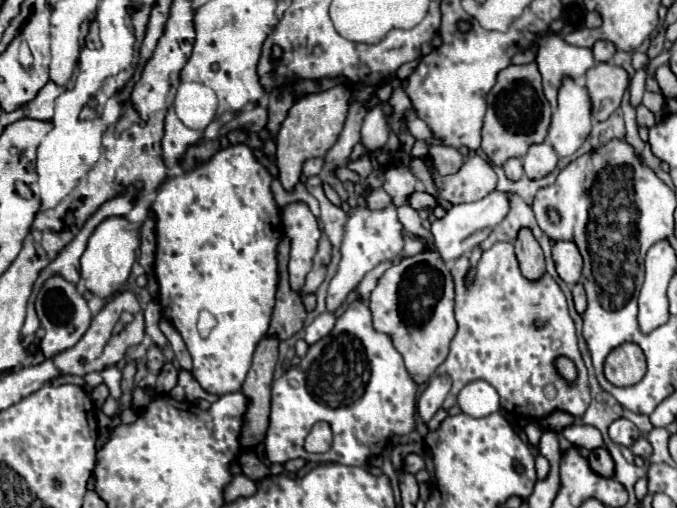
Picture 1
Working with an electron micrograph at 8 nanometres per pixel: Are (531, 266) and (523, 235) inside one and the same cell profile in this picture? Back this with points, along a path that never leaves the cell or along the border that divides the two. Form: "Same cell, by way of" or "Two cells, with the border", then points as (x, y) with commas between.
Same cell, by way of (527, 251)

